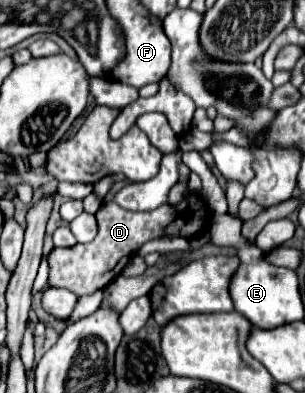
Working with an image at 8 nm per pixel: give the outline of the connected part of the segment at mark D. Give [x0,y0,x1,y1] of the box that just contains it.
[48,194,210,296]

